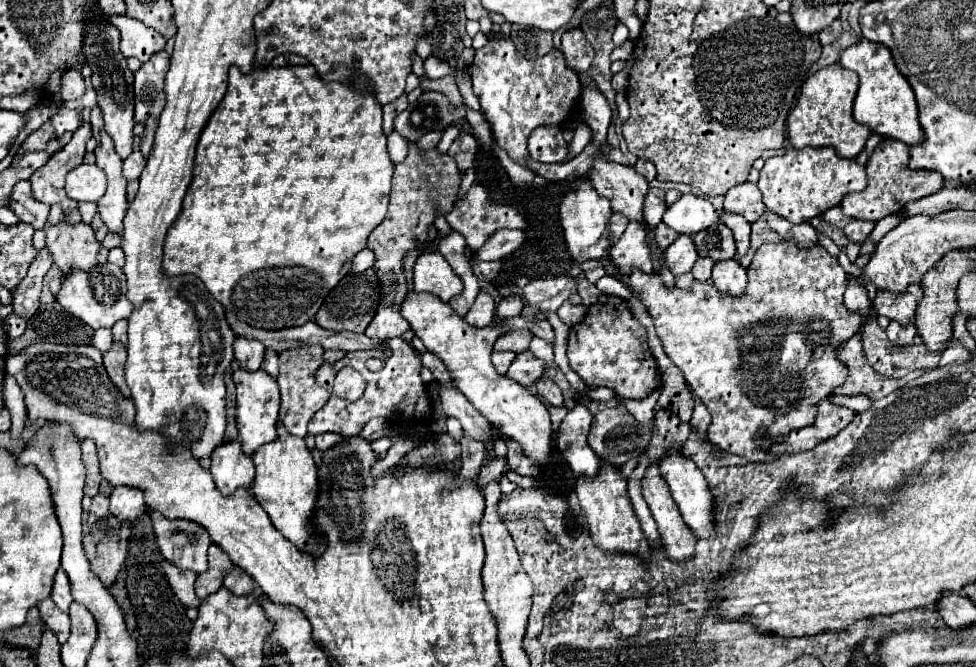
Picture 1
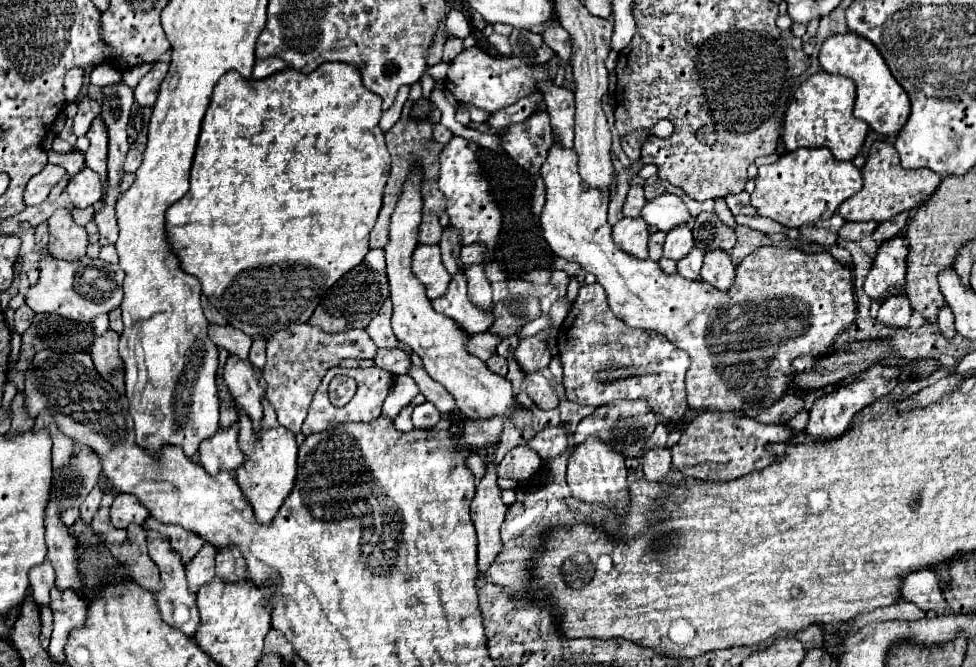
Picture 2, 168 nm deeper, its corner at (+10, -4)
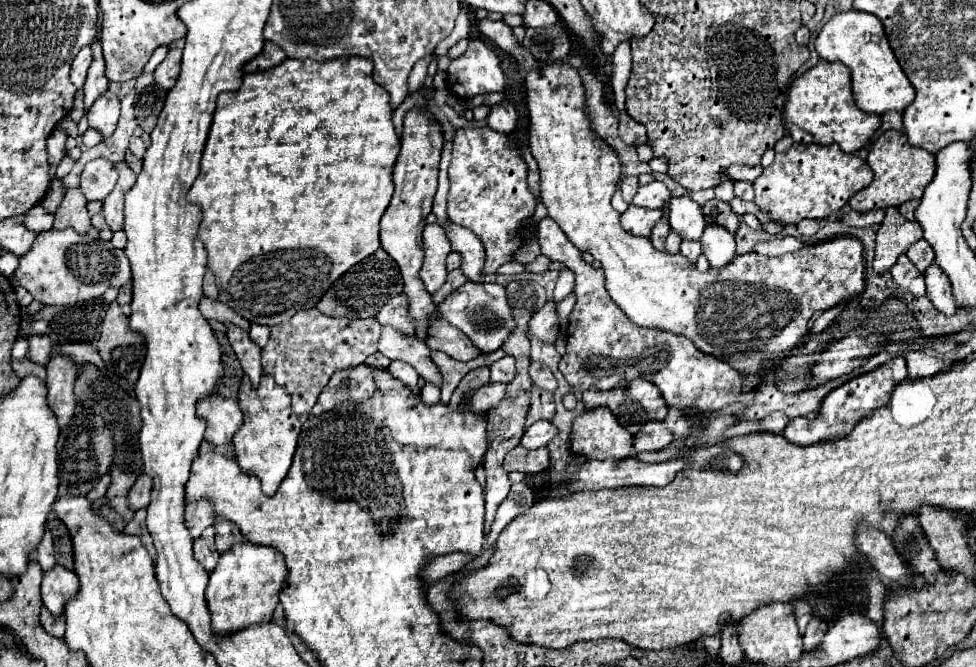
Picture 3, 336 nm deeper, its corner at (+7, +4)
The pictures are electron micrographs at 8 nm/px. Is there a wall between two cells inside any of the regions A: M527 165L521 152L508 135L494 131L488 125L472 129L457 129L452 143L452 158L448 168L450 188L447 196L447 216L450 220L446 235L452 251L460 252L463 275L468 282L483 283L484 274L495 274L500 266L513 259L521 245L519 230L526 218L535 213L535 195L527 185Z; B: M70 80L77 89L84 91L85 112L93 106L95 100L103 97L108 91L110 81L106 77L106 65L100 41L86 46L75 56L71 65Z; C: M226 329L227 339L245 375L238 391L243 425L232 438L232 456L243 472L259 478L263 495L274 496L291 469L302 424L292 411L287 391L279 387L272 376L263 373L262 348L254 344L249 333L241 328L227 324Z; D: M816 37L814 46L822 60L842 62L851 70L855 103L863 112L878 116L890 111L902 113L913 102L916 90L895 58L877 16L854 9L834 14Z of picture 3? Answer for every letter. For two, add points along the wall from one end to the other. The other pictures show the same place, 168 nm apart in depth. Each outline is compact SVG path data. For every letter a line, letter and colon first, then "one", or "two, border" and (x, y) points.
A: two, border (450, 221), (452, 220), (468, 228), (484, 247), (484, 273)
B: two, border (90, 46), (92, 60), (87, 69), (82, 88)
C: two, border (264, 373), (260, 377), (257, 386), (254, 386), (245, 375)
D: one

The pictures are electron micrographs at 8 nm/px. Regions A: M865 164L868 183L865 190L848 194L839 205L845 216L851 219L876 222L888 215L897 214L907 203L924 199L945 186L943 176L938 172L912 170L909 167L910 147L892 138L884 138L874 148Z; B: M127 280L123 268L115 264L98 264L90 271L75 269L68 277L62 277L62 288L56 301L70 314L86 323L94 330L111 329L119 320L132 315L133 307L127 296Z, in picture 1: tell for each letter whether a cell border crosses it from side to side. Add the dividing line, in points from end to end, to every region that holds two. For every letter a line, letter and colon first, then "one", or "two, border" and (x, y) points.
A: one
B: one

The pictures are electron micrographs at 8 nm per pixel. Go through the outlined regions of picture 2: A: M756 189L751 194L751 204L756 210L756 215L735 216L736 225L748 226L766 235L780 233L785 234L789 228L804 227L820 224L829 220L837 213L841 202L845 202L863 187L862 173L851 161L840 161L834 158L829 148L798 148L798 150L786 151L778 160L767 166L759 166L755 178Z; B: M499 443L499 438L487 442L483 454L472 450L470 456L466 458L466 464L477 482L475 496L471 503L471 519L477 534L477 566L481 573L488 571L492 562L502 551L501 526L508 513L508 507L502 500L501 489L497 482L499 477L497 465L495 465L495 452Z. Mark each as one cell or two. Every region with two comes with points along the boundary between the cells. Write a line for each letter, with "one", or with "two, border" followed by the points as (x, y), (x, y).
A: two, border (756, 213), (771, 217), (788, 228)
B: two, border (483, 454), (486, 459), (486, 468), (478, 482)

